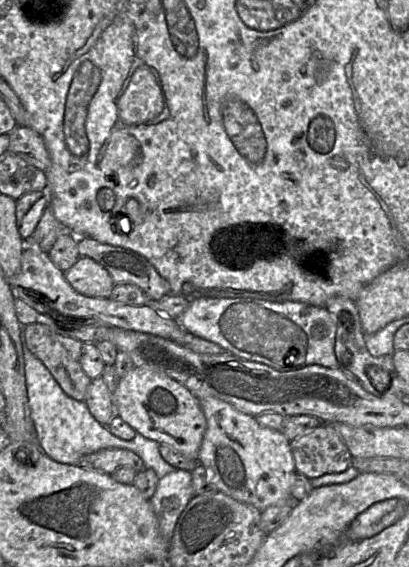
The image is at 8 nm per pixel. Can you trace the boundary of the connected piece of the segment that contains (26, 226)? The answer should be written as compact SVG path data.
M49 191L28 192L16 200L16 225L22 239L33 234L49 203Z

